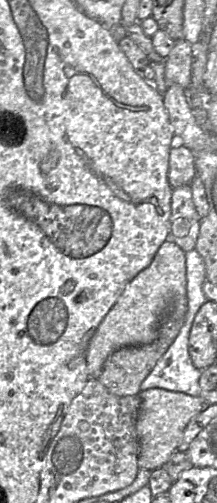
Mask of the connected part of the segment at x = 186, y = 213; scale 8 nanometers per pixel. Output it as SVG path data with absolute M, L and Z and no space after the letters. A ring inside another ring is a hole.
M190 185L173 188L170 221L170 232L166 240L174 242L184 252L194 250L201 217L196 210Z

